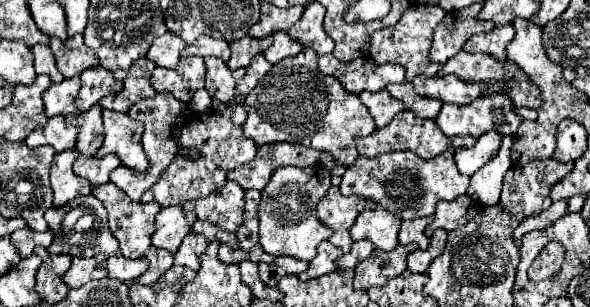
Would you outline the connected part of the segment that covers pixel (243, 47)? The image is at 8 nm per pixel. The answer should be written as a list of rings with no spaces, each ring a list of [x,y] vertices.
[[[271,35],[263,37],[263,39],[255,39],[255,37],[241,37],[237,41],[231,43],[231,59],[227,61],[229,69],[239,69],[239,67],[247,67],[251,63],[251,59],[257,53],[263,53],[267,47],[271,45]]]

